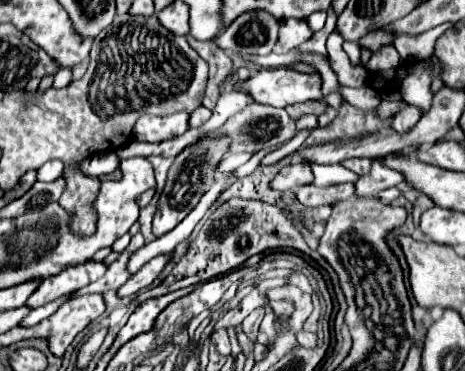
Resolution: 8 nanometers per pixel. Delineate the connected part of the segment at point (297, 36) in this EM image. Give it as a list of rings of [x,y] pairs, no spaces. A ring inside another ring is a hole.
[[[288,18],[280,26],[280,36],[278,36],[278,42],[274,46],[274,52],[284,54],[284,52],[290,52],[290,50],[296,50],[310,36],[312,36],[312,30],[310,30],[306,20]]]

